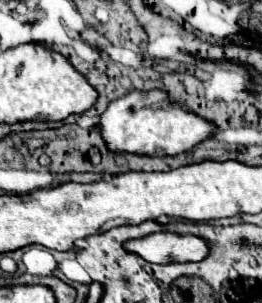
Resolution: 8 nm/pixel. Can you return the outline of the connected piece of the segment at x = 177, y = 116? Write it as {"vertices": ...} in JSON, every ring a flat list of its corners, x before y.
{"vertices":[[162,90,130,92,108,104,100,116,100,134,110,152,130,152,146,156,176,156,212,136,214,126,204,118,172,104]]}

